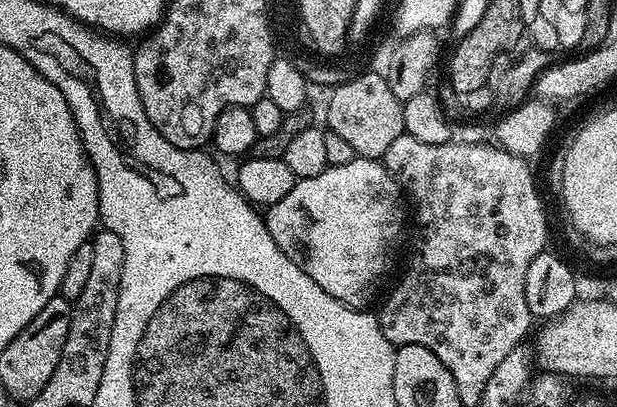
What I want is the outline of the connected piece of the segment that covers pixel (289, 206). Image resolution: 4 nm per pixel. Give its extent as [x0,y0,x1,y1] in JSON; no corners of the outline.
[264,157,408,309]

